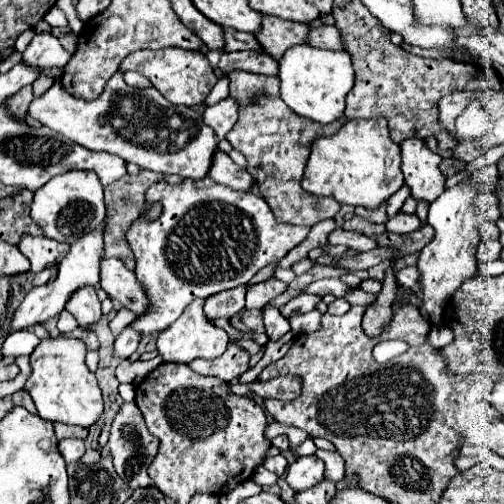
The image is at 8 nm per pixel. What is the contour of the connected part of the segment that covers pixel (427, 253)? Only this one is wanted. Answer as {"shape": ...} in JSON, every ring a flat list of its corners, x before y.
{"shape":[[464,179,458,185,446,189,432,205,428,223,434,227,434,239,420,251,418,259,418,271,422,273,420,285,420,297,424,305,420,307,420,313,426,321,432,325,438,325,442,321,444,305,446,301,460,289,460,285,476,275,478,261,476,261,476,247,480,243,478,227,486,221,484,213,480,213,474,207,474,201,484,195,482,183,476,179]]}

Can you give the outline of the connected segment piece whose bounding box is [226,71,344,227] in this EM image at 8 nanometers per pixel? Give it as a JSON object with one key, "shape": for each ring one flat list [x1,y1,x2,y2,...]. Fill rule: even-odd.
{"shape":[[232,71,232,73,228,73,228,79,230,79,230,97,236,97,236,101,240,103,240,117,226,139,230,141,230,145,234,149,238,149,246,157,246,161,248,161,246,169,256,179,256,183,260,187,260,195,270,205,270,209,274,211,278,221,312,227,324,219,334,219,334,215,340,209,340,203,336,203,334,199,322,199,322,197,312,197,310,193,304,193,304,189,300,187,300,179,302,179,302,173,304,173,304,167,306,167,306,161,310,155,312,141,316,137,334,135,344,125,344,121,334,121,330,125,316,125,314,121,308,121,308,119,292,113,292,109,288,109,288,105,284,105,284,101,280,99,280,91,278,91,280,79,278,77,264,77,264,75,256,75,256,73,248,73,248,71]]}

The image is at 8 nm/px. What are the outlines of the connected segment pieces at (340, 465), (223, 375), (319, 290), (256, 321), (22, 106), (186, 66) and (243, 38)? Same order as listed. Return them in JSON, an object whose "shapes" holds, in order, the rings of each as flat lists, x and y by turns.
{"shapes":[[[318,449,314,455,326,463,326,479,334,483,344,479,344,461,340,455,336,455,334,451,322,451,322,449]],[[230,343,222,357,210,359,210,361,208,359,196,359,190,363,190,367,198,375,218,377,218,379,230,383,232,379,238,379,242,373,248,371,248,361,250,361,250,355,242,347]],[[322,279,322,281,314,281,310,287,306,287,306,293,314,293,314,295,334,295,334,297,344,297,348,291,358,289,346,285,340,279]],[[246,311,242,317,242,323,252,329,254,333,264,333,264,323,262,323,262,315,260,311]],[[26,85,26,87,22,87,16,95,8,97,4,103,8,105,8,109,10,109,10,111,20,119,20,121,24,121,30,101,32,101,32,87,30,87,30,85]],[[168,47,168,49,158,49,158,51,152,51,152,49,136,51,128,57,124,57,118,71,120,73,126,73,126,71,142,73,144,77,148,77,152,81,152,85,172,105,186,105,186,107,204,103,204,99,208,97,208,93,212,91,212,87,218,81,206,55,202,55,200,51,186,51,186,49,178,49,178,47]],[[224,29,224,37,226,37,226,49,228,51,256,51,256,53,264,53,262,45,258,45,256,37,250,35,250,33]]]}

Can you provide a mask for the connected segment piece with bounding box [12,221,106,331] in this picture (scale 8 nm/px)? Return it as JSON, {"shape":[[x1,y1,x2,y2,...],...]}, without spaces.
{"shape":[[106,221,100,223,100,227,92,229,92,233,86,233,84,237,76,239,72,243,70,253,60,261,58,265,58,275,52,283,32,289,26,299,22,301,22,307,18,307,14,319,12,319,12,331,20,331,26,327,32,327,34,323,44,323,56,315,60,315,60,311,66,307,68,299,72,297,72,293,76,293,76,289,82,287,98,287,98,279,100,279,100,261,104,259,104,225]]}

